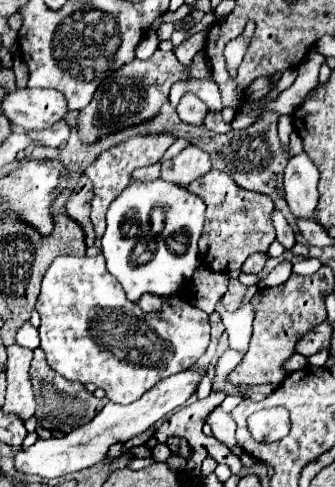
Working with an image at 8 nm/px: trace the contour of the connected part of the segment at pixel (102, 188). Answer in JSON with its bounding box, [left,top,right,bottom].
[86,131,176,239]

